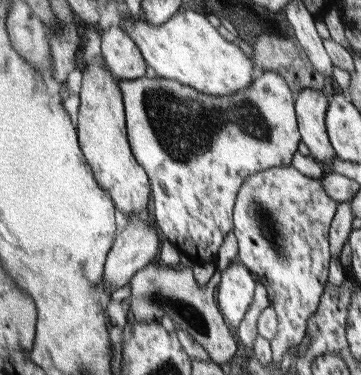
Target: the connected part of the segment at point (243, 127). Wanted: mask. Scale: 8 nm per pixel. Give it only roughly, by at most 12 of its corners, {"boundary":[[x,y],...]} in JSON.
{"boundary":[[117,82],[159,236],[215,262],[243,180],[301,144],[291,90]]}

